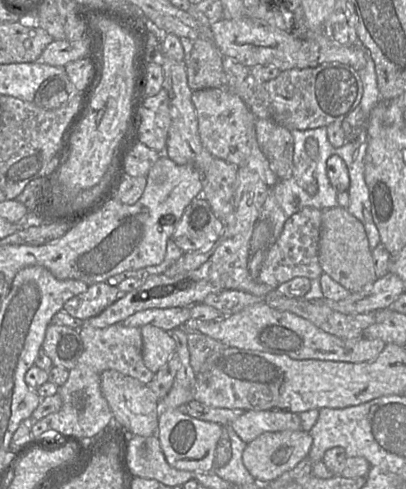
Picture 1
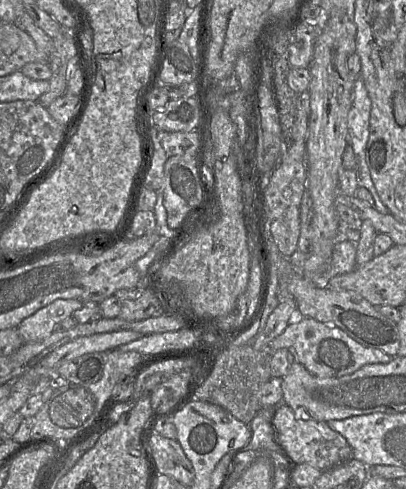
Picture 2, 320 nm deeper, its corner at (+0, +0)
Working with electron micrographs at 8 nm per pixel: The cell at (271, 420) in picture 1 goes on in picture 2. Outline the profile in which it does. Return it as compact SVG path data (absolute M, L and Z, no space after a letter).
M285 402L276 406L272 425L278 444L287 458L296 464L306 463L324 472L353 459L353 450L347 440L332 430L327 422L299 419Z

